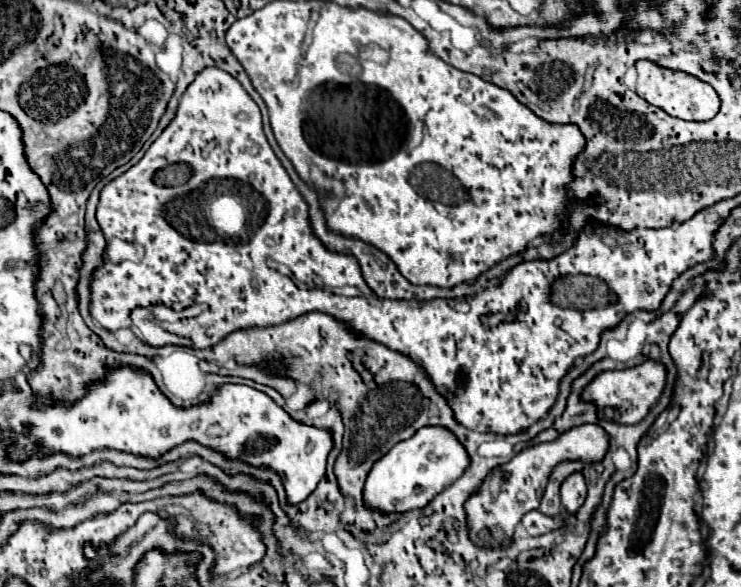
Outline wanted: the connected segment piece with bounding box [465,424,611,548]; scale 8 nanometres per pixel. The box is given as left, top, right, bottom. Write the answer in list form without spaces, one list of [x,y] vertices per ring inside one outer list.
[[[581,424],[581,426],[575,426],[567,432],[563,432],[553,442],[537,444],[533,448],[525,448],[523,452],[519,452],[511,462],[501,466],[507,472],[507,480],[501,486],[497,496],[489,494],[489,486],[483,486],[465,504],[467,516],[469,516],[469,534],[471,534],[473,542],[489,544],[493,548],[507,546],[511,542],[513,530],[515,530],[515,526],[521,518],[523,518],[525,530],[531,536],[539,536],[539,534],[547,534],[547,532],[563,528],[565,526],[563,516],[545,516],[545,514],[539,514],[539,510],[535,510],[535,508],[539,508],[541,496],[545,492],[545,484],[547,484],[553,468],[561,462],[567,462],[567,460],[569,462],[581,460],[581,462],[587,462],[587,464],[601,462],[605,458],[607,450],[609,450],[609,446],[611,446],[611,438],[599,424]]]

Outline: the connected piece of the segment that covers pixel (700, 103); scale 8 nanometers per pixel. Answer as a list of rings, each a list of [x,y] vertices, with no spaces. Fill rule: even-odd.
[[[647,60],[637,62],[635,68],[639,72],[637,94],[645,98],[649,104],[663,108],[667,114],[677,116],[681,120],[711,120],[719,112],[717,94],[701,94],[701,84],[691,84],[693,82],[691,78],[669,74],[667,70],[659,70],[653,62],[647,62]]]

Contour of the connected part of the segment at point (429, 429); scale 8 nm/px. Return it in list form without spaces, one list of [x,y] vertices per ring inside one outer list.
[[[423,426],[411,438],[397,442],[379,458],[365,482],[365,504],[381,512],[407,512],[423,508],[445,486],[455,482],[471,464],[469,452],[445,426]]]

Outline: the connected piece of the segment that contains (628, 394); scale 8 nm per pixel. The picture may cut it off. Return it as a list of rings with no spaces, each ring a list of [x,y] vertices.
[[[647,360],[635,368],[627,368],[627,370],[611,370],[611,372],[603,372],[599,374],[583,392],[583,400],[591,400],[595,402],[599,408],[611,406],[611,408],[619,408],[621,416],[619,422],[623,424],[637,424],[641,422],[647,412],[659,402],[663,390],[665,390],[665,380],[667,380],[667,368],[663,362],[653,362]]]

